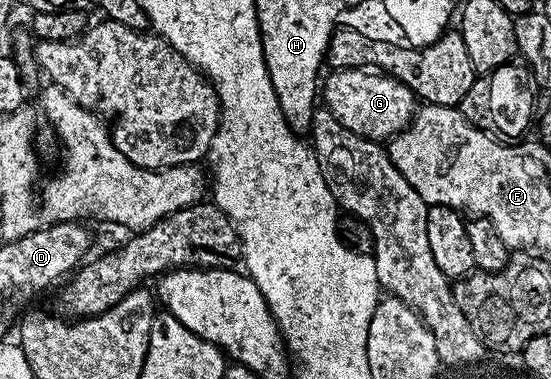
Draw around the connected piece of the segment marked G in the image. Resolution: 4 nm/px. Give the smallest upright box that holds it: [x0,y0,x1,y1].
[322,69,416,143]

